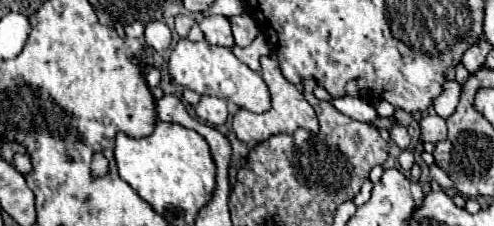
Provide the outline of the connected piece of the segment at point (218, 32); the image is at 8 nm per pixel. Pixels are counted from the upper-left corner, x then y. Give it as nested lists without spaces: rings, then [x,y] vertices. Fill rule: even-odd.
[[[206,16],[206,18],[200,22],[200,28],[202,28],[202,32],[204,32],[204,38],[206,38],[210,44],[226,46],[226,48],[232,48],[232,46],[234,46],[234,36],[232,36],[230,18],[226,18],[226,16]]]

